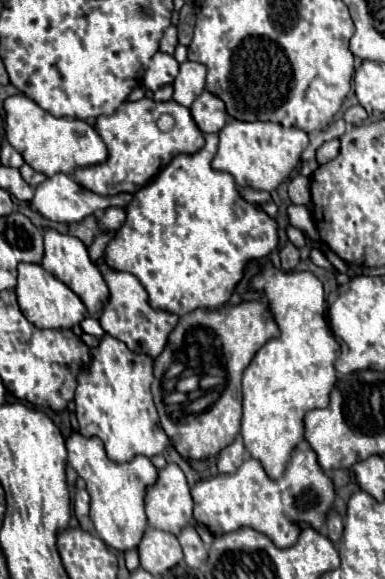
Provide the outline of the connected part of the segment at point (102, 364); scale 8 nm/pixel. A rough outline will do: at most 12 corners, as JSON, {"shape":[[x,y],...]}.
{"shape":[[105,334],[75,416],[113,462],[161,454],[153,360]]}

